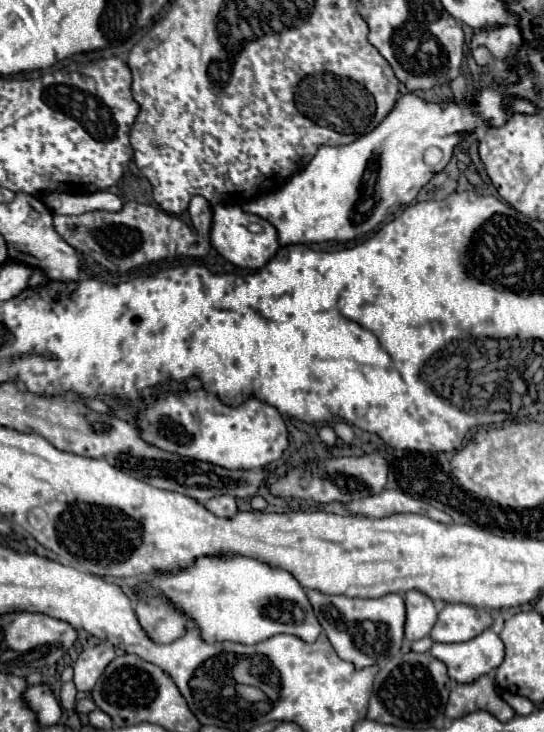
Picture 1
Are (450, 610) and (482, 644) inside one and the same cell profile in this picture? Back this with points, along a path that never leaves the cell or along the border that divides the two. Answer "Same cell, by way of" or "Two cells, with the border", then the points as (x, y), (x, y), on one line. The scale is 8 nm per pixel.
Two cells, with the border (434, 642), (460, 643), (470, 641), (471, 639), (477, 637), (477, 635), (483, 633), (483, 631), (493, 628)

